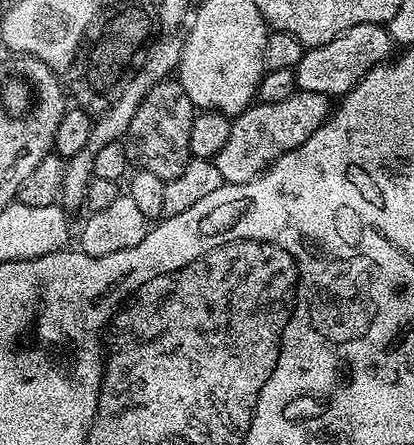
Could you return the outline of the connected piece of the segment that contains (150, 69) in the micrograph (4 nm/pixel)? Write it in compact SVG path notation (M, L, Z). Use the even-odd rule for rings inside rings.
M157 35L148 48L146 62L140 67L138 74L134 74L134 78L130 78L126 90L122 90L122 94L118 97L118 102L114 102L93 119L90 138L86 141L86 146L82 146L82 150L78 150L78 154L67 157L66 160L66 178L62 182L62 194L60 195L60 204L65 209L79 208L80 210L85 207L88 184L93 180L94 154L98 154L98 150L102 150L102 146L107 146L110 142L123 141L134 114L138 114L138 106L142 106L142 98L146 98L146 94L154 85L169 79L179 69L183 49L184 41L179 35Z

